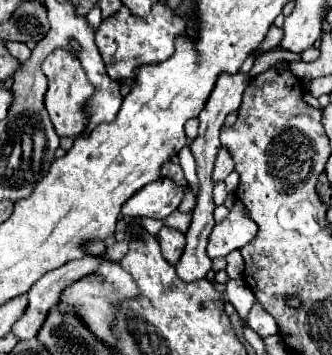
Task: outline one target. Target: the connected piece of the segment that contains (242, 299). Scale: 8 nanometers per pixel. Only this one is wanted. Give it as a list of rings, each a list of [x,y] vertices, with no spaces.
[[[238,278],[238,280],[228,280],[228,284],[224,286],[224,302],[230,302],[236,312],[240,314],[242,320],[248,318],[250,314],[250,308],[254,304],[254,294],[252,290],[246,286],[244,278]]]

